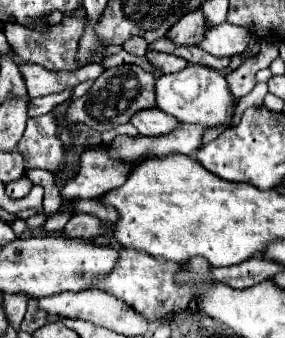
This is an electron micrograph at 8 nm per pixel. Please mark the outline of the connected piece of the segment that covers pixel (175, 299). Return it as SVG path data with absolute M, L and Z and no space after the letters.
M118 246L118 256L120 260L116 262L116 268L108 274L96 280L96 288L124 300L128 306L136 308L136 312L144 314L148 320L156 318L166 318L176 310L186 308L192 302L194 288L180 288L174 282L174 272L178 272L178 264L172 260L156 260L146 252L132 250Z

